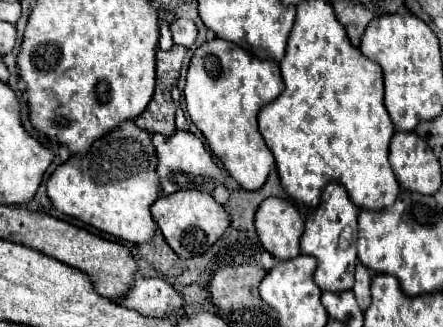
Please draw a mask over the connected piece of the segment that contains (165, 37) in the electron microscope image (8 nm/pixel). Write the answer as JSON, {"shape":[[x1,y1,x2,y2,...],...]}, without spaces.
{"shape":[[160,18,158,24,160,24,160,42,158,42,158,48,168,50,168,48,174,46,174,42,172,42,172,34,170,34,170,28,168,28,168,20]]}

